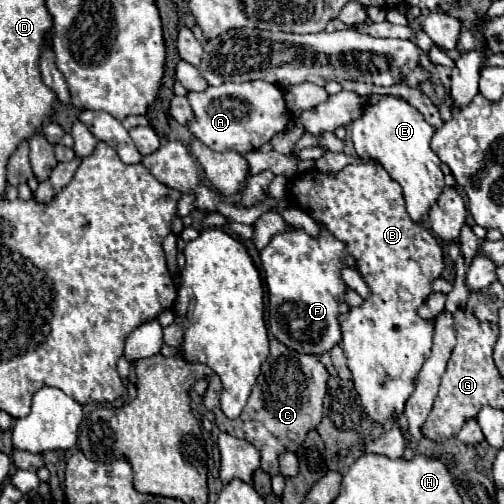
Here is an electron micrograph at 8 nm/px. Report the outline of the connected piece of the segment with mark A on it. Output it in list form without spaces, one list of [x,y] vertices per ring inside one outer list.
[[[264,80],[222,84],[218,88],[206,88],[204,92],[190,92],[186,98],[190,100],[194,112],[194,118],[186,126],[190,128],[194,138],[204,142],[214,152],[236,150],[240,154],[246,154],[270,142],[272,136],[282,132],[290,122],[282,90],[276,84]]]

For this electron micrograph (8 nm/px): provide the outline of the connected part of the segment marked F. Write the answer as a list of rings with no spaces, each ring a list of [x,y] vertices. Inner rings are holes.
[[[322,228],[320,238],[310,238],[304,230],[276,234],[260,252],[268,286],[268,326],[270,332],[288,348],[302,354],[324,354],[340,344],[338,304],[344,300],[346,284],[340,278],[344,266],[354,266],[344,242]]]

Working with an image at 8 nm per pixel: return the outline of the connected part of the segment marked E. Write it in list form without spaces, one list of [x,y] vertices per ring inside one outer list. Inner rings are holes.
[[[368,94],[362,114],[352,120],[350,136],[360,158],[376,158],[384,170],[402,186],[406,198],[406,210],[414,222],[420,222],[430,206],[440,196],[444,184],[444,174],[440,170],[440,158],[430,148],[434,128],[424,120],[424,116],[406,100],[396,96]]]

